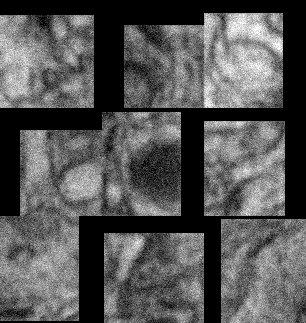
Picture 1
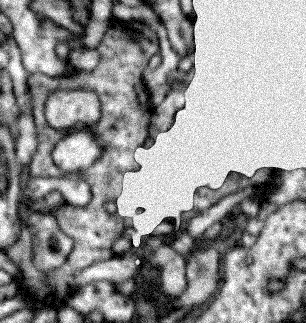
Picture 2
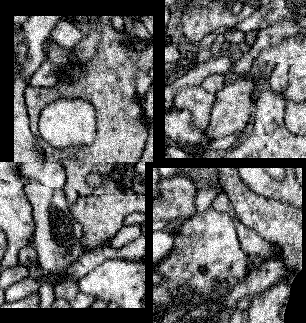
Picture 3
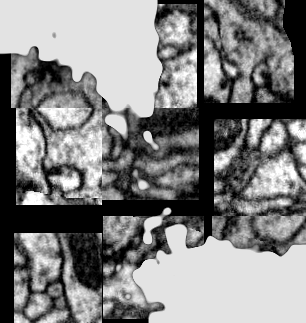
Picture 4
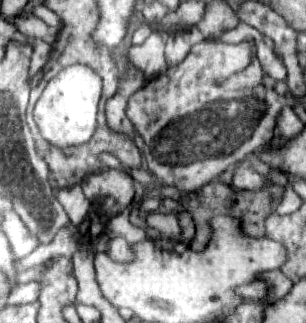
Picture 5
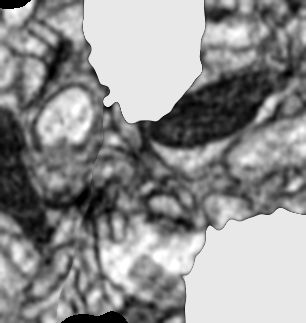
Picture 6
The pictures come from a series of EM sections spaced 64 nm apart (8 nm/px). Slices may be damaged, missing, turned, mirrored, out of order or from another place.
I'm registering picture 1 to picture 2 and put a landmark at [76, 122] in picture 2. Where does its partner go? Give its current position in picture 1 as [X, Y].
[81, 152]

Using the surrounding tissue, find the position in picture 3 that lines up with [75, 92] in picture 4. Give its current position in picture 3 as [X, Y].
[84, 91]

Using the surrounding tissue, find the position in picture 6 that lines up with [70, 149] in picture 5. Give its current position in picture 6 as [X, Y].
[68, 169]

